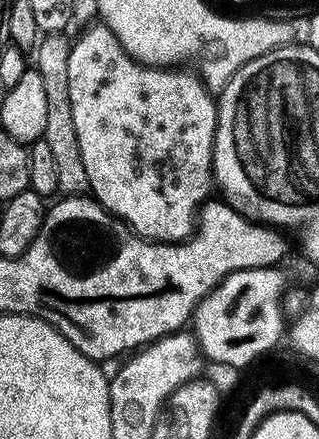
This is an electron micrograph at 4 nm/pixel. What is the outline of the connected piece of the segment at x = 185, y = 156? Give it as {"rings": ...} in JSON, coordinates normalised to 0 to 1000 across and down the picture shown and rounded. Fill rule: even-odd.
{"rings":[[[292,52],[251,68],[241,93],[216,105],[210,139],[210,203],[223,216],[223,267],[235,271],[235,308],[248,308],[248,346],[260,351],[260,383],[273,390],[279,440],[329,478],[389,503],[417,528],[467,549],[524,549],[552,554],[583,549],[605,538],[618,517],[618,497],[630,469],[658,456],[671,437],[668,410],[668,328],[680,296],[680,232],[671,214],[643,198],[639,185],[614,164],[580,153],[483,153],[445,148],[426,139],[373,98],[373,89],[326,52]]]}

